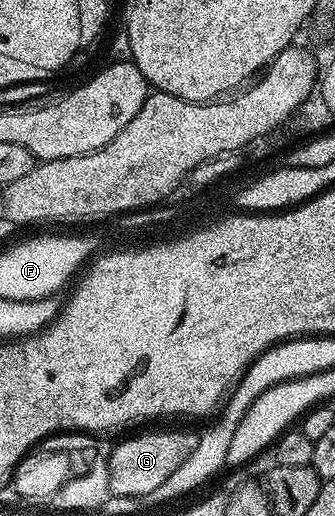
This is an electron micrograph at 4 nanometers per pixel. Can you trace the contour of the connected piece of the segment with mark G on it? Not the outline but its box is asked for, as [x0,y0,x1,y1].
[108,431,201,497]

